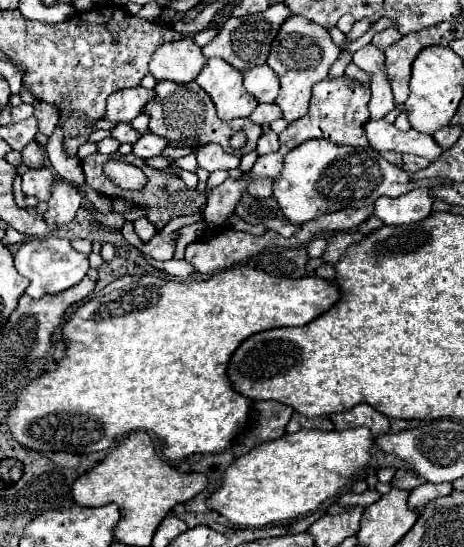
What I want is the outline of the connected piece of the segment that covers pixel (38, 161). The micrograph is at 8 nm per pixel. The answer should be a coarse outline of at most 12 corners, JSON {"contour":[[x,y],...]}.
{"contour":[[36,141],[22,149],[22,163],[30,169],[46,165],[46,153]]}

